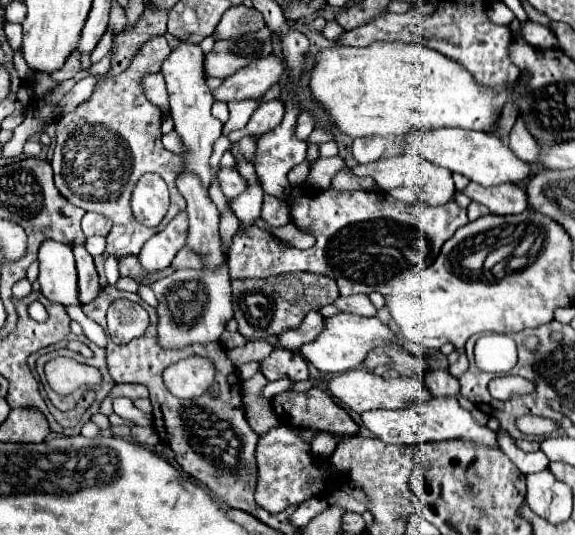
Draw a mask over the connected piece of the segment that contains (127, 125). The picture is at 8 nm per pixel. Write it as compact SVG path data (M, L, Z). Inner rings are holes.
M151 37L149 41L145 41L139 47L137 55L131 59L131 65L121 75L107 79L107 81L99 81L95 85L91 99L85 101L83 105L79 105L75 111L67 113L57 123L57 145L55 145L53 159L51 159L51 167L55 173L55 185L57 185L59 193L75 207L79 207L83 211L95 211L95 213L113 221L113 227L107 235L105 253L115 255L117 259L123 255L137 255L149 237L153 237L157 231L161 231L179 211L185 211L185 199L175 189L177 187L175 177L177 177L177 171L181 169L181 159L179 159L179 155L175 155L163 147L163 143L161 143L161 109L157 105L153 105L151 101L147 101L147 97L143 95L143 89L141 89L141 77L145 73L159 71L161 63L169 55L169 51L171 51L171 47L167 45L165 37ZM147 171L159 173L169 185L171 204L167 215L157 227L145 227L145 225L137 223L129 209L131 191L133 191L137 179Z

